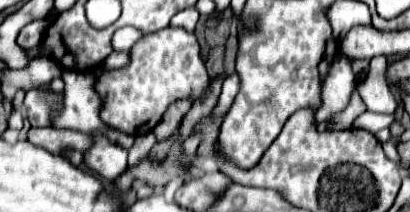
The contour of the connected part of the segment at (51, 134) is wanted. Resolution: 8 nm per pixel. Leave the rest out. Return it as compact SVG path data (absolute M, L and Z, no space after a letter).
M53 127L29 129L27 141L33 145L39 145L51 153L59 153L61 147L69 147L69 149L77 149L77 151L85 153L93 143L91 135L77 133L71 129L53 129Z

